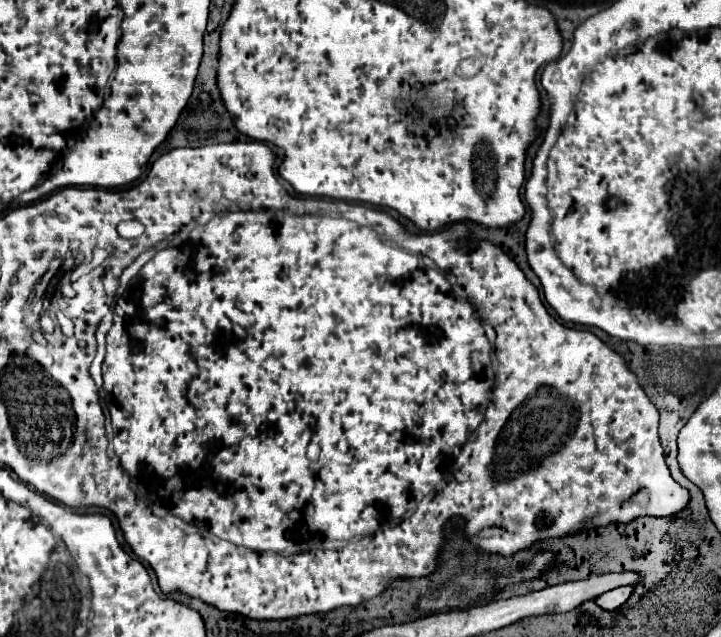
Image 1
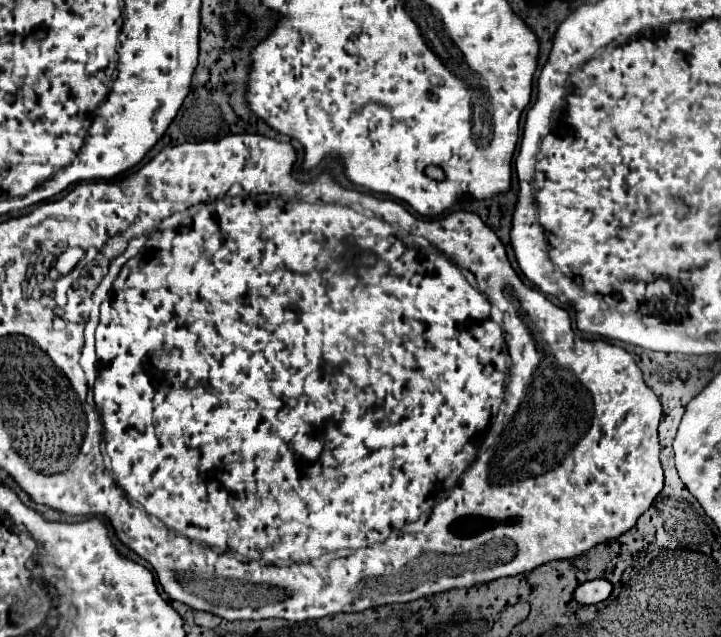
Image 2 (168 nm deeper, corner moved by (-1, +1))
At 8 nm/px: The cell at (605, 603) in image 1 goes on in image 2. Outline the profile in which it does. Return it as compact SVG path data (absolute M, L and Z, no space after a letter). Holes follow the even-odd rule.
M590 580L580 584L574 590L574 598L580 604L592 604L592 602L600 602L604 598L608 598L608 592L612 590L612 584L608 580Z

